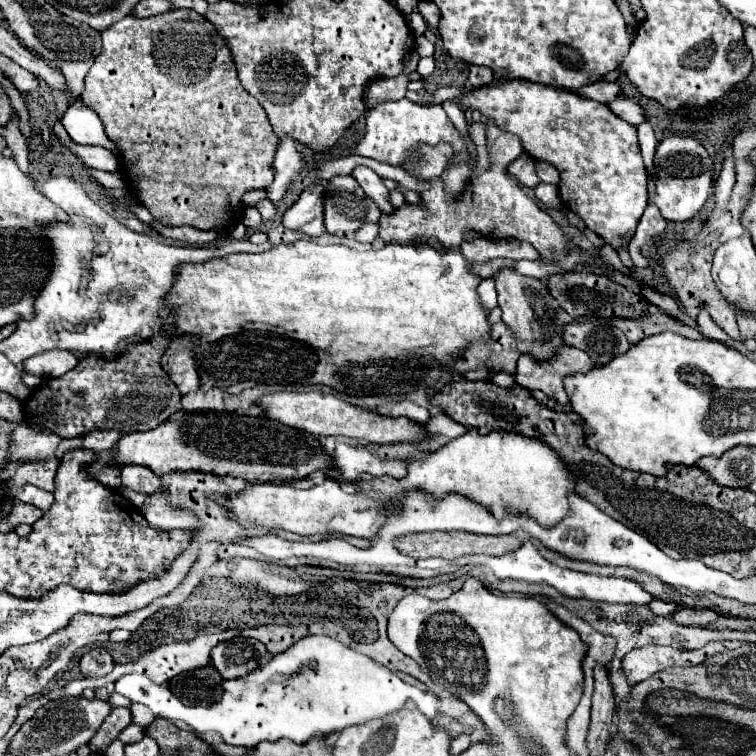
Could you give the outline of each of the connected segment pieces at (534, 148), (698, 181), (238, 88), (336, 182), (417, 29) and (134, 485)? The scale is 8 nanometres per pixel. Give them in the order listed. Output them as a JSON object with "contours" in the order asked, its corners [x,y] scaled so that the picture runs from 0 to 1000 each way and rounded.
{"contours":[[[[671,106],[671,108],[652,108],[642,111],[636,116],[628,116],[604,132],[607,143],[636,148],[639,153],[649,156],[663,172],[673,172],[676,177],[689,183],[692,198],[708,209],[731,217],[739,230],[739,262],[747,275],[761,280],[774,299],[795,312],[803,323],[808,323],[813,331],[824,328],[824,317],[835,315],[840,310],[840,302],[851,286],[851,278],[856,272],[856,225],[848,209],[845,185],[840,169],[811,151],[803,138],[769,130],[761,122],[739,119],[731,114],[718,114],[708,108],[692,108],[692,106]]],[[[885,180],[866,198],[866,220],[861,233],[866,241],[866,254],[858,257],[858,270],[869,272],[880,291],[903,294],[917,288],[919,280],[930,275],[935,259],[940,257],[943,212],[922,185]]],[[[224,13],[208,21],[197,21],[197,24],[165,21],[163,26],[152,29],[147,37],[136,40],[134,48],[136,48],[136,66],[123,82],[118,98],[112,101],[112,119],[107,130],[134,156],[134,161],[139,164],[142,180],[157,190],[157,209],[165,222],[163,230],[168,233],[171,251],[181,262],[187,262],[189,272],[194,272],[197,280],[216,296],[226,296],[226,299],[250,296],[263,304],[279,304],[279,302],[306,304],[311,296],[319,294],[319,286],[321,286],[319,259],[332,249],[353,249],[361,241],[361,228],[364,228],[361,209],[366,201],[369,183],[361,177],[361,169],[345,138],[332,124],[327,124],[327,119],[319,114],[306,69],[298,61],[295,50],[287,45],[282,32],[274,29],[274,24],[261,19],[258,13]]],[[[446,233],[433,241],[430,299],[435,310],[464,312],[480,296],[501,294],[504,283],[467,233]]],[[[554,16],[541,19],[538,29],[541,29],[541,34],[544,34],[544,40],[546,40],[549,48],[557,48],[562,42],[562,37],[565,37],[565,32],[562,32],[562,26],[560,26],[560,21]]],[[[168,614],[168,616],[163,616],[160,632],[163,632],[163,643],[168,643],[179,651],[187,651],[187,653],[202,653],[213,646],[210,630],[205,630],[194,616]]]]}

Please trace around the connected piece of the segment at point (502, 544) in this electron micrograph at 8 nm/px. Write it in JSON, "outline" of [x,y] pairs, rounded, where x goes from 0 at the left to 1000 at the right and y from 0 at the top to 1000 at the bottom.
{"outline":[[[597,701],[597,704],[557,704],[557,706],[538,706],[528,709],[520,720],[522,725],[544,738],[567,738],[567,735],[583,735],[583,738],[604,738],[612,733],[649,733],[649,735],[665,735],[687,728],[687,722],[700,712],[697,704],[684,701],[679,706],[668,709],[628,709],[623,704],[612,701]]]}

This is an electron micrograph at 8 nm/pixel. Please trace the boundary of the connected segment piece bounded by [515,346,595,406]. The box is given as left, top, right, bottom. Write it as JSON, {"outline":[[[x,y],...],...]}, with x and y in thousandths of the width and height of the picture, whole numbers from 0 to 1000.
{"outline":[[[739,458],[726,476],[708,476],[702,468],[689,468],[684,476],[681,505],[697,516],[716,516],[747,537],[753,529],[745,516],[745,497],[755,492],[779,492],[784,484],[787,481],[771,463]]]}

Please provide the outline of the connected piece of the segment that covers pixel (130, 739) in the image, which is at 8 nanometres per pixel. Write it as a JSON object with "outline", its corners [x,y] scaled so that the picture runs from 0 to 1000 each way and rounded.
{"outline":[[[171,958],[171,960],[157,971],[157,979],[160,979],[163,984],[176,984],[176,981],[184,981],[189,974],[192,974],[192,966],[189,966],[187,960]]]}

